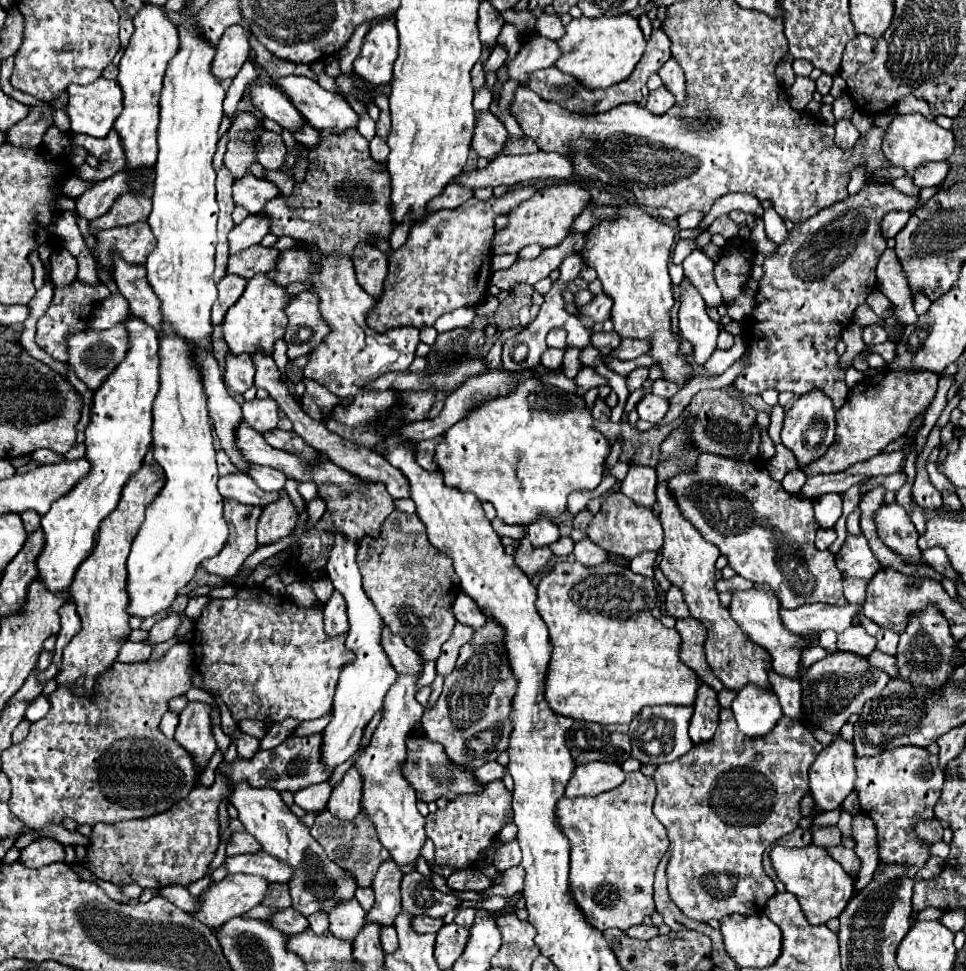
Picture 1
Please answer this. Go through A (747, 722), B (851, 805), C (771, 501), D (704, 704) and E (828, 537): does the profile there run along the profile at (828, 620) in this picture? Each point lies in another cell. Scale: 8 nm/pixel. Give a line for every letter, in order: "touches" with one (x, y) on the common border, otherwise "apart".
A: apart
B: apart
C: touches (813, 603)
D: apart
E: apart

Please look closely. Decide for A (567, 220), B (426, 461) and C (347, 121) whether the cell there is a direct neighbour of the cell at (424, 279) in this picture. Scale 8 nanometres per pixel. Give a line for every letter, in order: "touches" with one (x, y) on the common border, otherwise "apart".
A: touches (523, 200)
B: apart
C: apart

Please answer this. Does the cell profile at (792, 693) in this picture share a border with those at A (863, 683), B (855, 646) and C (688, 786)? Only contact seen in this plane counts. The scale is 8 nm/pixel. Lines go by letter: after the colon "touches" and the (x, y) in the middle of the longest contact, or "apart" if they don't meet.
A: touches (800, 701)
B: apart
C: touches (793, 718)

